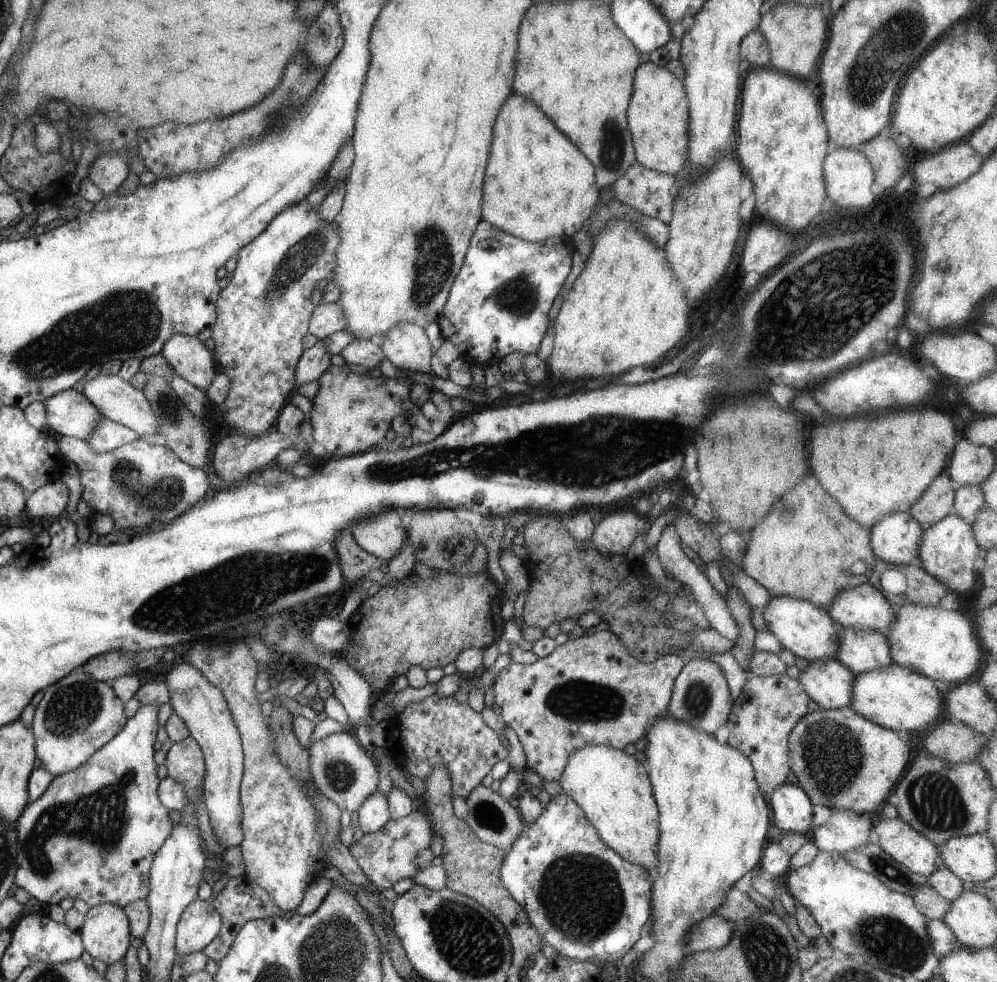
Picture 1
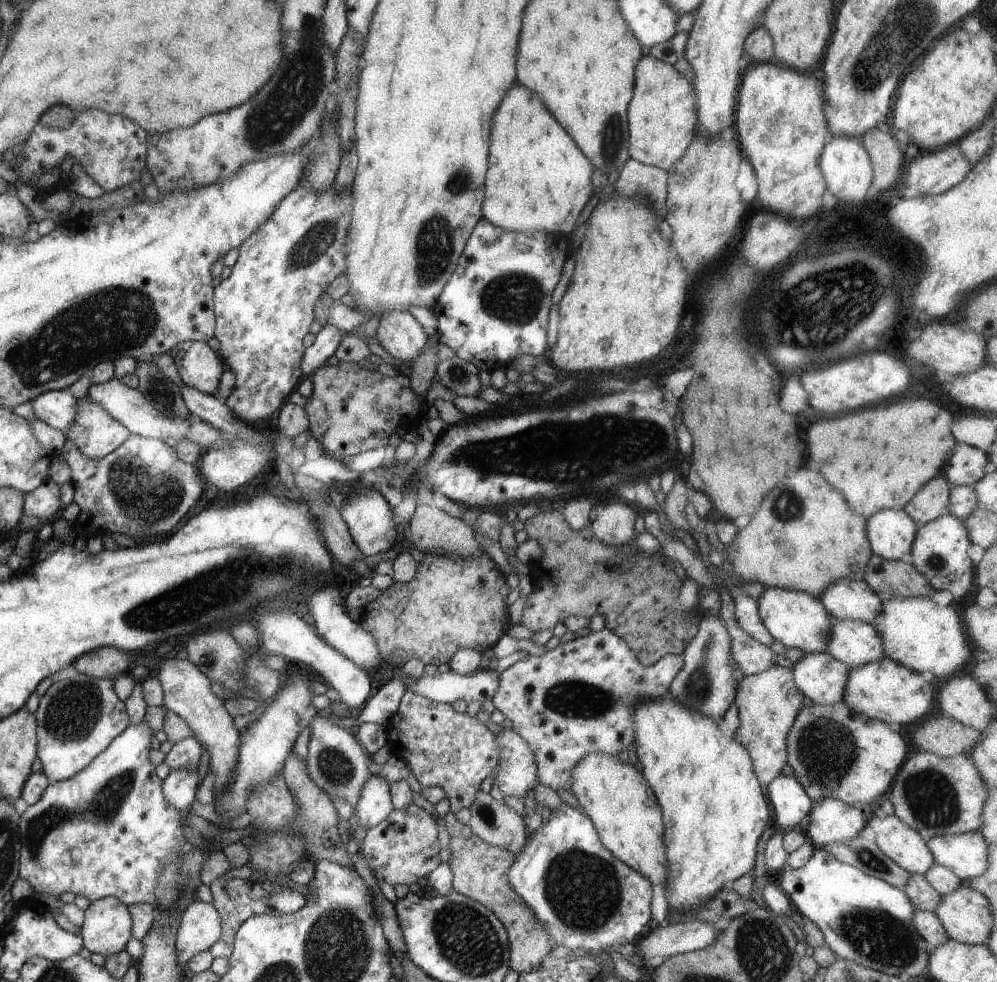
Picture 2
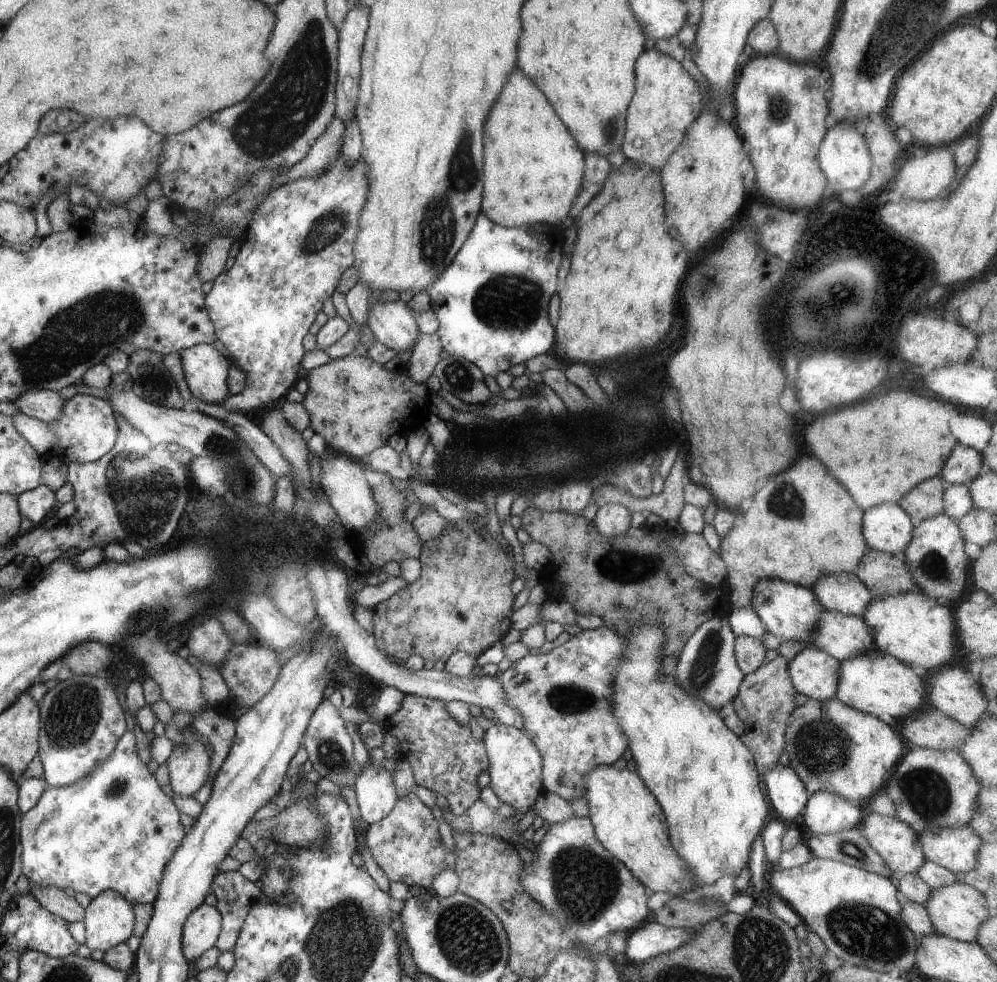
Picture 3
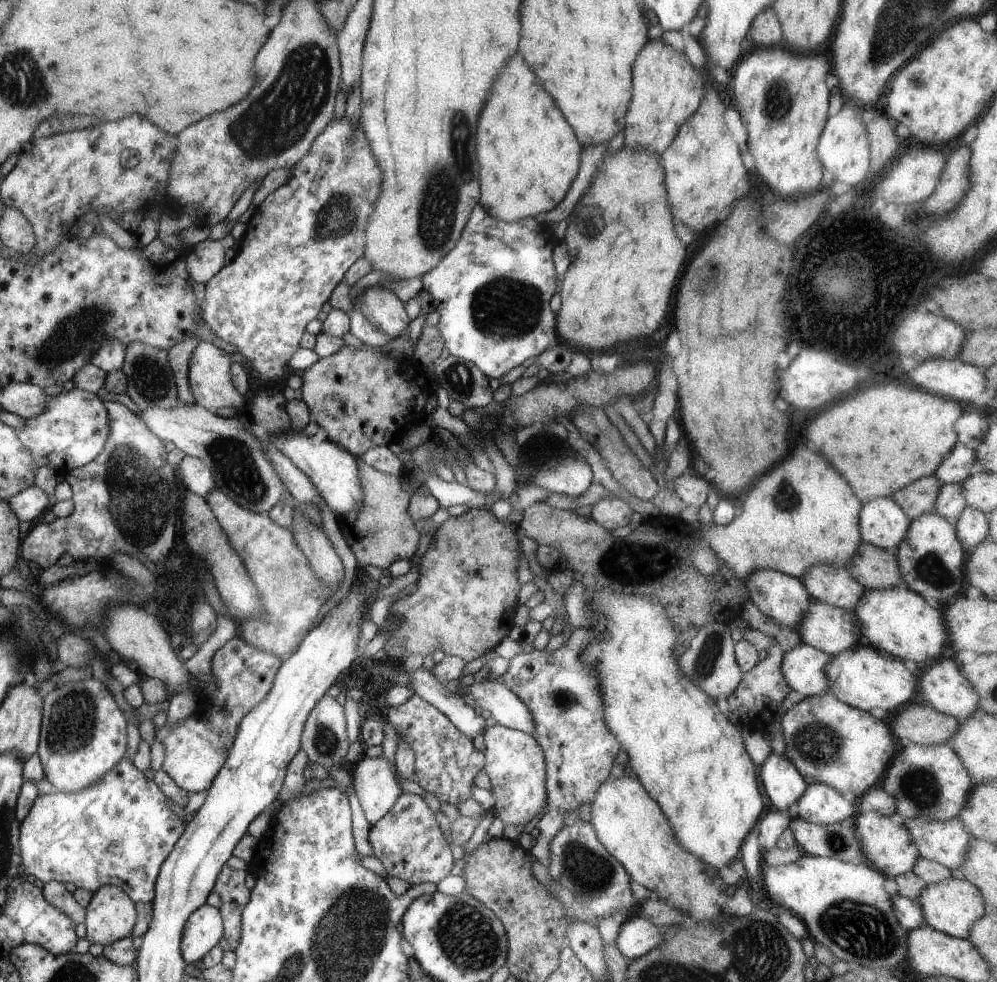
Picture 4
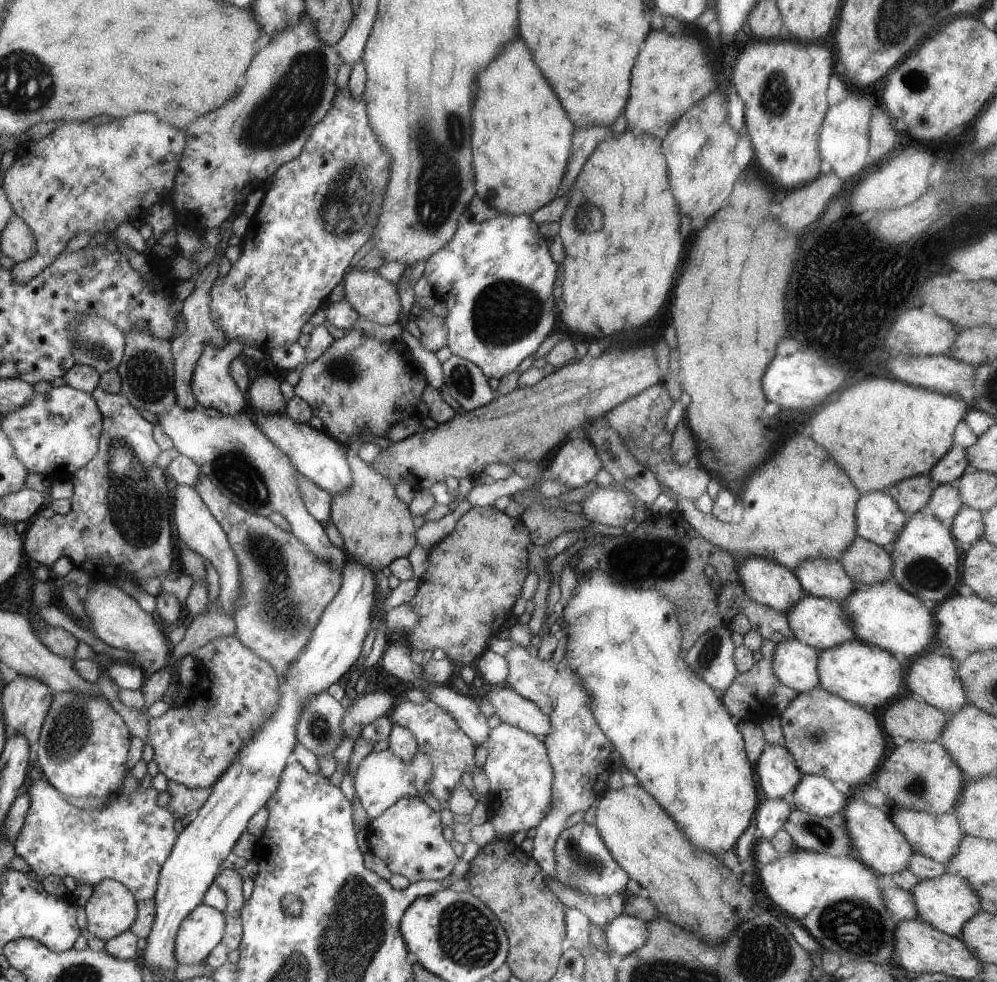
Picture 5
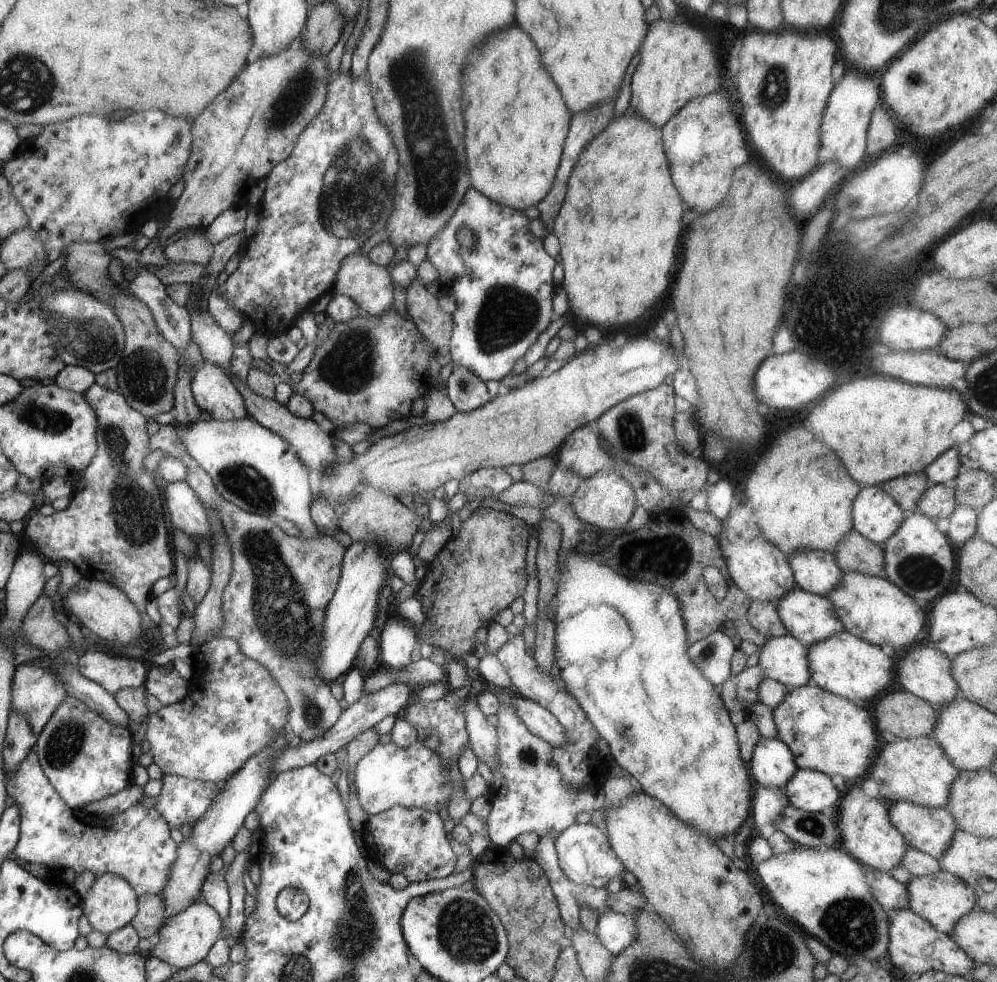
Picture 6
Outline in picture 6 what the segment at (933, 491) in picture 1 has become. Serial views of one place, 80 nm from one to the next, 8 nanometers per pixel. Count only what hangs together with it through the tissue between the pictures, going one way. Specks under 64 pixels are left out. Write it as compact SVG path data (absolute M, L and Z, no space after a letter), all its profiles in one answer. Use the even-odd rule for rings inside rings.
M910 473L888 480L882 490L889 494L903 510L916 510L917 502L930 486L926 473Z

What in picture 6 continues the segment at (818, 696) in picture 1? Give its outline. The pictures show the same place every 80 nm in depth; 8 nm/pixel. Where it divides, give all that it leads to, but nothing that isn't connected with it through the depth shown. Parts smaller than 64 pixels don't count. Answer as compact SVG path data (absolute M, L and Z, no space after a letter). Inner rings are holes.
M791 635L770 638L758 654L758 665L768 678L796 690L810 683L810 646L804 646Z

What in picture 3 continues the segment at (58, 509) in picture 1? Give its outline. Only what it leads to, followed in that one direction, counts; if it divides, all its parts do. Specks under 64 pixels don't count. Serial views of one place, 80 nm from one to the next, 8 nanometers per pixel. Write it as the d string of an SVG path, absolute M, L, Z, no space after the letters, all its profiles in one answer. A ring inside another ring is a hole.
M43 485L20 494L16 500L21 518L31 521L34 526L42 525L42 520L56 504L55 492Z

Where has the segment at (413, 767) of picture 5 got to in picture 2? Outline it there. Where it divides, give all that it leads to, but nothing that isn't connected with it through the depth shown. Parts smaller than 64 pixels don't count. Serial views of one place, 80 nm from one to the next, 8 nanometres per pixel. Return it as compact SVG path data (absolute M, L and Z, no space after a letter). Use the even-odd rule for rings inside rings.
M374 775L370 778L370 782L366 782L366 786L362 788L362 794L358 798L354 811L366 830L378 826L390 816L393 804L389 787L388 780Z

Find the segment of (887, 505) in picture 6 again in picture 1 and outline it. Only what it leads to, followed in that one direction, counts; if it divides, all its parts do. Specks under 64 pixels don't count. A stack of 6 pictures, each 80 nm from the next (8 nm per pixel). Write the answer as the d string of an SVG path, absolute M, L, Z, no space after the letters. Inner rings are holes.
M908 512L884 516L869 532L874 555L882 562L894 566L917 562L924 528Z

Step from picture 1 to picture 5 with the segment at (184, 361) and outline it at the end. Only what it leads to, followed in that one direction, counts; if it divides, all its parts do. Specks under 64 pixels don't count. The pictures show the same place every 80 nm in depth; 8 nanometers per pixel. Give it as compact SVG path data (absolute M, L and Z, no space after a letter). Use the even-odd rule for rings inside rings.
M238 340L236 342L227 342L222 349L204 344L202 356L196 362L191 381L191 390L198 407L202 407L204 410L214 408L214 410L218 410L220 416L236 416L236 414L247 413L249 409L248 396L240 390L233 376L230 376L232 373L230 364L232 364L236 356L240 356L245 351L247 351L246 345L238 342Z

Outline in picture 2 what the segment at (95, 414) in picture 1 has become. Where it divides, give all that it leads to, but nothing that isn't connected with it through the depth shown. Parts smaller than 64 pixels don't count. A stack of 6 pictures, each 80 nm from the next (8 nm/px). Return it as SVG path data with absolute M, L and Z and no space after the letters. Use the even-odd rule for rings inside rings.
M68 389L50 391L30 401L36 418L48 426L61 430L70 430L81 413L81 403L78 398L70 394Z

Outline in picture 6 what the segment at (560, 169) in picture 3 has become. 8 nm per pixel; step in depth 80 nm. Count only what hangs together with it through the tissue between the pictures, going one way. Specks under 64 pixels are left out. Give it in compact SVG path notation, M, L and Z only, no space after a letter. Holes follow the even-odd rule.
M508 26L506 30L496 32L478 52L474 52L474 58L468 62L462 76L462 108L466 122L464 144L470 184L492 202L523 212L524 208L535 206L552 188L572 116L558 86L542 66L538 48L534 48L534 42L520 26Z

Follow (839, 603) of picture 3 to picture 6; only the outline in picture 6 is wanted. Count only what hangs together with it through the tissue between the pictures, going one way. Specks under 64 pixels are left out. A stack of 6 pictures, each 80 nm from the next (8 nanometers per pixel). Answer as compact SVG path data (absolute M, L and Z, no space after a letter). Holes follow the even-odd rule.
M798 550L787 558L796 585L801 590L826 596L841 585L843 570L833 554L820 550Z

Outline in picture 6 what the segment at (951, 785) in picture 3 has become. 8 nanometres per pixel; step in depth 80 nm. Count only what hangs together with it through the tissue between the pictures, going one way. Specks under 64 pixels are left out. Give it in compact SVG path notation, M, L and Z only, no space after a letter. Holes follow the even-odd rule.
M925 736L882 743L866 776L878 784L878 792L886 801L906 801L927 807L944 807L951 784L960 773L942 747L931 736Z

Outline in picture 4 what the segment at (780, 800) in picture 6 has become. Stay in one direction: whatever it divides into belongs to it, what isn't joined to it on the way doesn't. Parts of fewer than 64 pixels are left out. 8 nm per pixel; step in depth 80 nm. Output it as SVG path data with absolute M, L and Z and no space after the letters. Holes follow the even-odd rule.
M769 807L768 812L758 820L758 844L765 852L774 850L778 838L789 828L791 818L789 810L776 810Z

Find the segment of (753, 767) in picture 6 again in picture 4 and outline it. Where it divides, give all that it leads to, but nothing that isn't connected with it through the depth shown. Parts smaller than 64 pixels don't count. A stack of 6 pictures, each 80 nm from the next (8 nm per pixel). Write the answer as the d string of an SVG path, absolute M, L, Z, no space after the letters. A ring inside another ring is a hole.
M772 753L760 768L760 782L768 801L778 810L788 810L806 792L806 782L802 774L785 756Z

